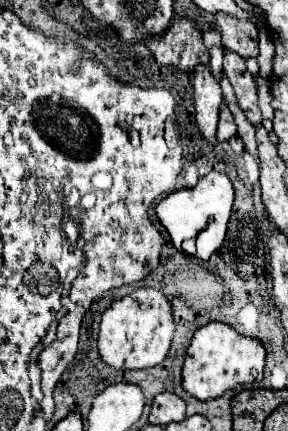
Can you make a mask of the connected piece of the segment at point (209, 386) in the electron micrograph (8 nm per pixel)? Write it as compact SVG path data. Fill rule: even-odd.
M210 322L198 328L186 350L182 366L182 388L198 400L212 400L238 384L252 384L262 380L266 350L260 340L240 336L234 328L222 322Z

